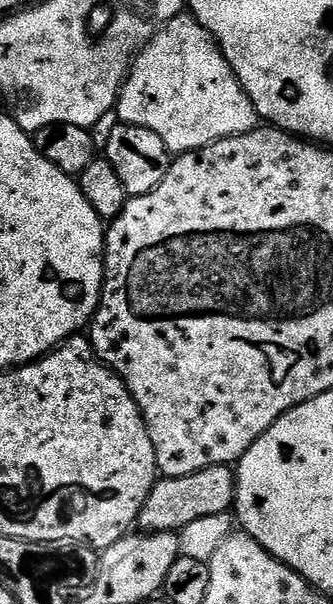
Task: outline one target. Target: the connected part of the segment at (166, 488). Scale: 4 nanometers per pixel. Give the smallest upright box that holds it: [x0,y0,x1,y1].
[138,465,235,533]

